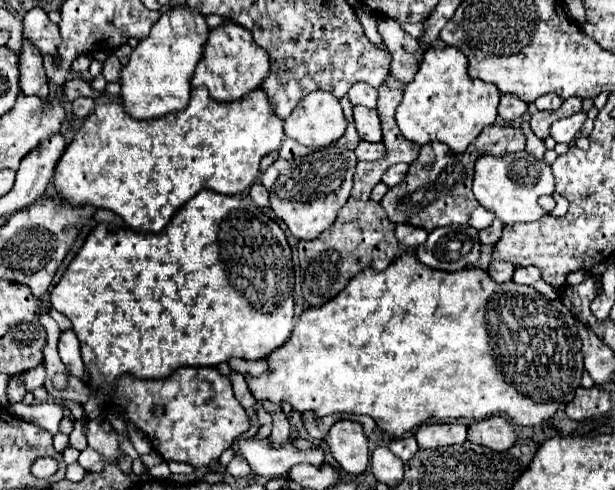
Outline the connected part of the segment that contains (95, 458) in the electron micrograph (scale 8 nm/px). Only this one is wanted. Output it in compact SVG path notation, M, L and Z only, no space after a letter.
M86 448L80 452L80 458L78 458L78 464L84 468L84 470L90 470L92 466L96 466L100 462L100 454L94 452L92 448Z

